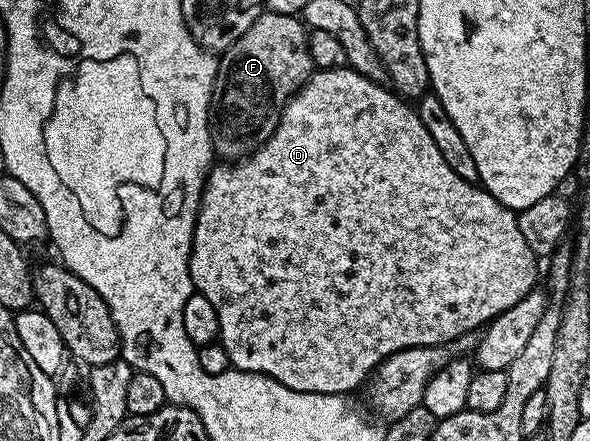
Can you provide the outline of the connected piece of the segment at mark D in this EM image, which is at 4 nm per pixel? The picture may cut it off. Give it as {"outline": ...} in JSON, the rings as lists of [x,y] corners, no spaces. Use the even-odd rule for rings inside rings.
{"outline":[[[345,67],[341,69],[317,68],[309,76],[308,82],[288,101],[288,106],[282,111],[274,135],[270,135],[270,139],[262,148],[255,149],[250,156],[235,163],[216,163],[208,170],[208,177],[204,181],[204,194],[200,197],[200,210],[196,216],[196,226],[192,236],[192,254],[188,260],[188,270],[192,276],[195,292],[210,299],[210,303],[214,303],[214,311],[218,311],[218,323],[220,324],[218,341],[223,345],[228,356],[229,366],[233,370],[242,373],[261,373],[270,379],[278,379],[278,383],[282,383],[294,391],[303,393],[348,395],[351,394],[351,389],[358,388],[360,384],[361,388],[375,373],[376,367],[398,351],[423,345],[444,345],[447,341],[453,341],[462,335],[477,332],[481,327],[487,326],[495,317],[502,315],[502,311],[514,307],[514,303],[518,303],[518,299],[522,299],[531,289],[537,288],[536,264],[538,264],[536,254],[530,251],[530,246],[526,244],[526,238],[522,235],[522,231],[518,231],[516,213],[507,209],[502,203],[498,203],[498,199],[494,199],[494,195],[487,193],[479,184],[462,179],[462,175],[456,174],[451,169],[450,163],[446,163],[446,159],[442,159],[442,151],[438,151],[434,139],[430,139],[430,131],[426,131],[426,127],[422,127],[422,119],[416,113],[415,108],[405,98],[393,92],[387,84],[371,81],[366,75]]]}

